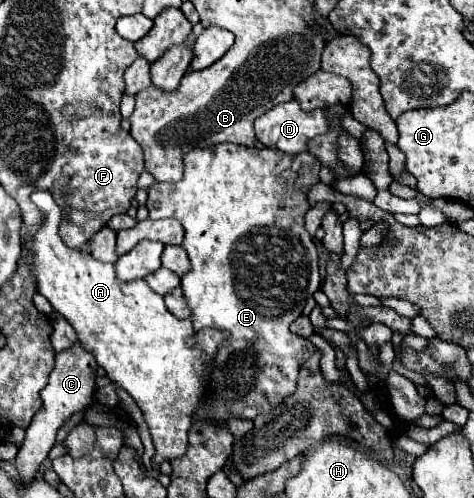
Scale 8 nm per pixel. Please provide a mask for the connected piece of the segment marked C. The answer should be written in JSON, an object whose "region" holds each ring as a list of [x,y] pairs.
{"region":[[[76,344],[76,348],[70,348],[68,352],[62,352],[56,358],[56,366],[50,374],[50,382],[40,392],[42,408],[36,412],[32,424],[28,426],[26,438],[24,438],[24,442],[18,450],[18,456],[16,456],[16,466],[18,466],[18,472],[20,472],[18,478],[22,482],[28,482],[36,476],[40,464],[44,462],[44,458],[48,458],[52,446],[56,444],[56,434],[66,424],[66,420],[72,414],[78,414],[92,404],[94,380],[96,380],[96,370],[94,368],[98,368],[94,356],[90,352],[86,352],[80,344]]]}

